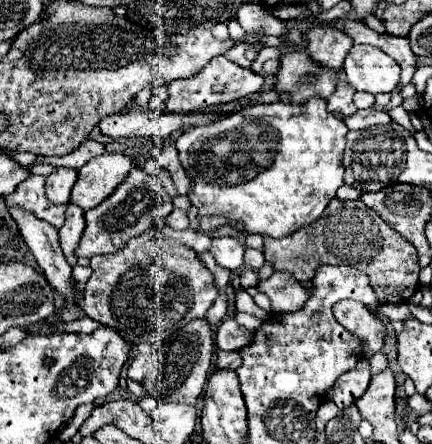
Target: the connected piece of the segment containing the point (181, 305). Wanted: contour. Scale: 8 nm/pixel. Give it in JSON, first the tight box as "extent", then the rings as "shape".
{"extent":[83,227,219,345],"shape":[[[157,227],[131,237],[125,247],[115,253],[91,257],[91,269],[93,275],[83,289],[83,311],[101,325],[115,329],[131,345],[167,339],[167,335],[179,331],[179,327],[185,327],[191,319],[203,319],[219,295],[213,287],[213,275],[201,263],[199,255],[183,243],[163,237],[161,229]]]}

